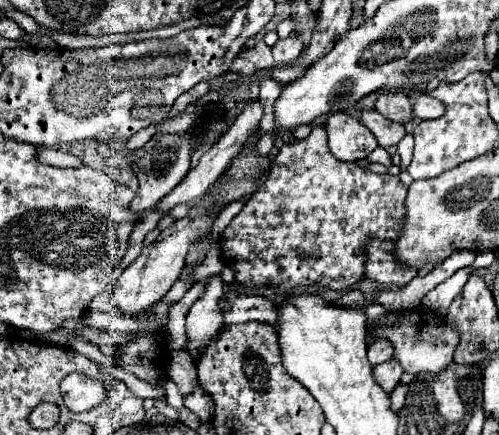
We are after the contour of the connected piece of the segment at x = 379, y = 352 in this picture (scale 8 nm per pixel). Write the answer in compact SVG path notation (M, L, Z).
M380 339L368 347L368 361L372 367L376 367L384 361L390 361L392 355L394 355L394 349L392 349L390 341L386 341L386 339Z

